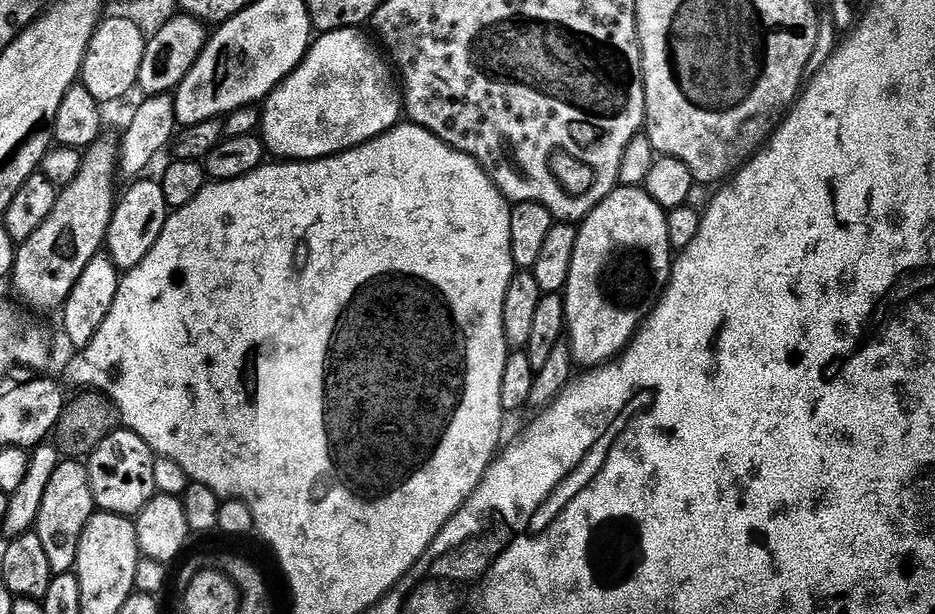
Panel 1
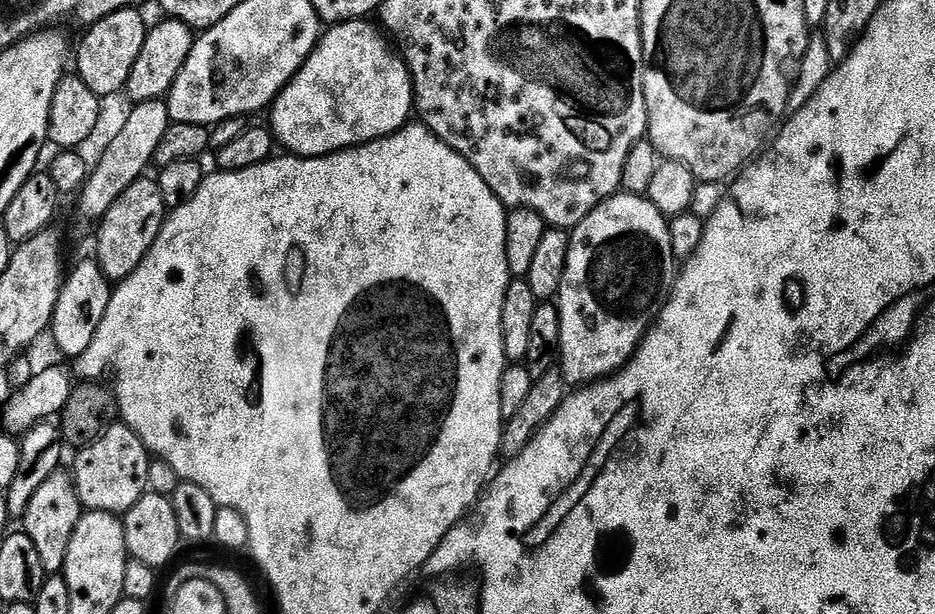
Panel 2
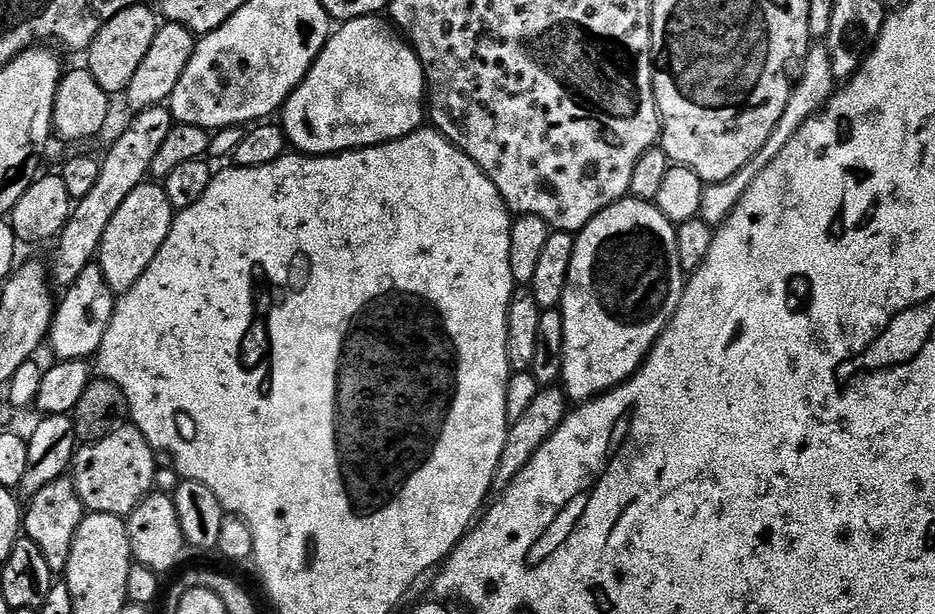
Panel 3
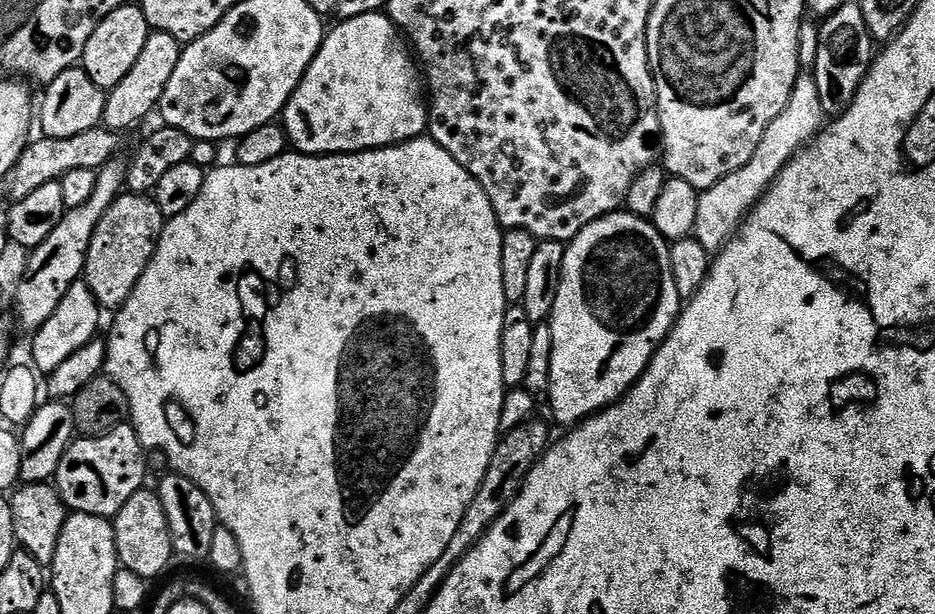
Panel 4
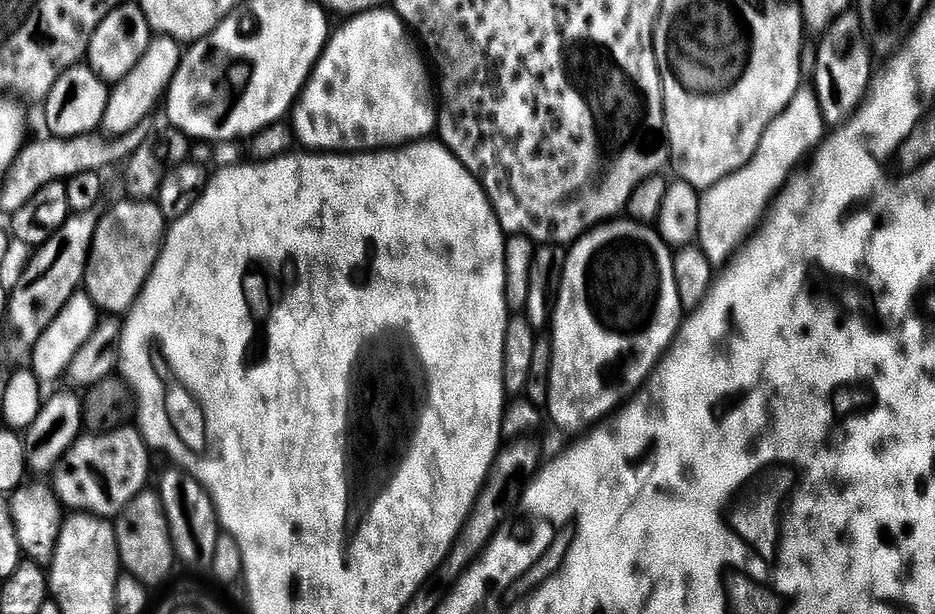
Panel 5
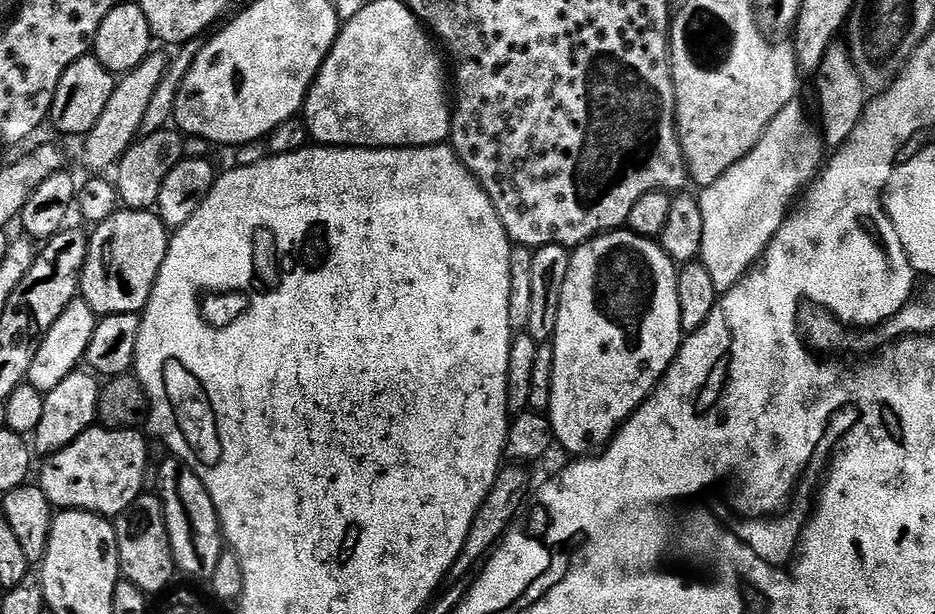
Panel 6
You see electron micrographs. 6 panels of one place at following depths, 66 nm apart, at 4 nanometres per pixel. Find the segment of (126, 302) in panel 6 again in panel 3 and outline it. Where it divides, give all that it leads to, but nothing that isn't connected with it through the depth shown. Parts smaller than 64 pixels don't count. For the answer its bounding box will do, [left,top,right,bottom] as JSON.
[98,182,174,293]

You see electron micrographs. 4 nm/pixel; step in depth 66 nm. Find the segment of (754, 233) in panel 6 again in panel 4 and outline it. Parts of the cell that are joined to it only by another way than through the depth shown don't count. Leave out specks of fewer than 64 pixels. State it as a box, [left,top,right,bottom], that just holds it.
[694,75,826,254]

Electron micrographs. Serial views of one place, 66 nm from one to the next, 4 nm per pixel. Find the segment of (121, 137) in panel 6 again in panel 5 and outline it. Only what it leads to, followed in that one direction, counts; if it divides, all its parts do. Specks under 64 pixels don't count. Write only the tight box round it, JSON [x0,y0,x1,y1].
[102,36,182,138]

